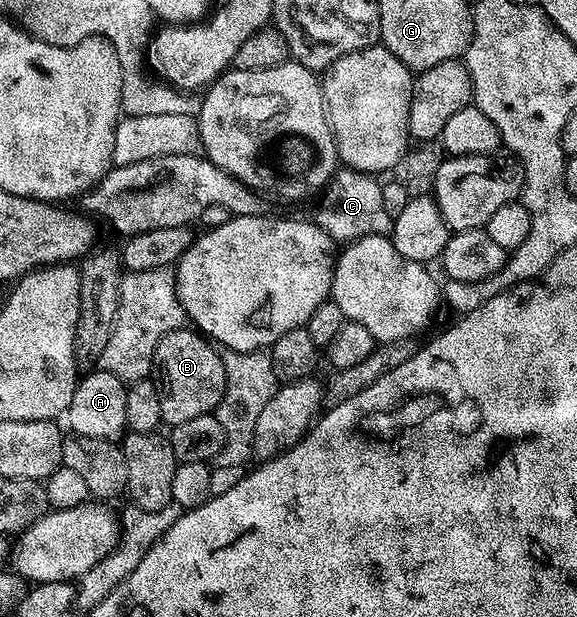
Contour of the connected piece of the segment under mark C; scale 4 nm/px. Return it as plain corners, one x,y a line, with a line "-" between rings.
340,168
320,200
321,207
313,216
313,222
327,233
334,242
350,243
371,235
389,235
393,231
394,216
388,211
382,187
372,174
353,168

